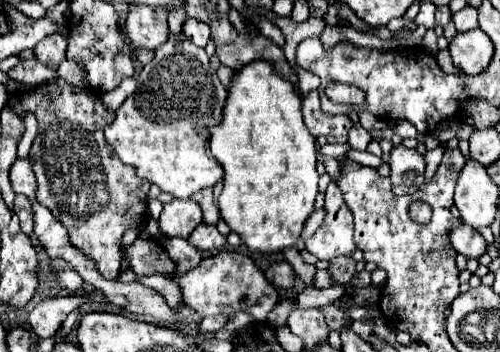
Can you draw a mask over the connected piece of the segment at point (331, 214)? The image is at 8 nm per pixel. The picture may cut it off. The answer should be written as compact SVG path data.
M331 180L325 190L325 222L313 238L305 240L307 250L319 260L351 256L357 250L353 242L353 214L343 199L336 182Z

